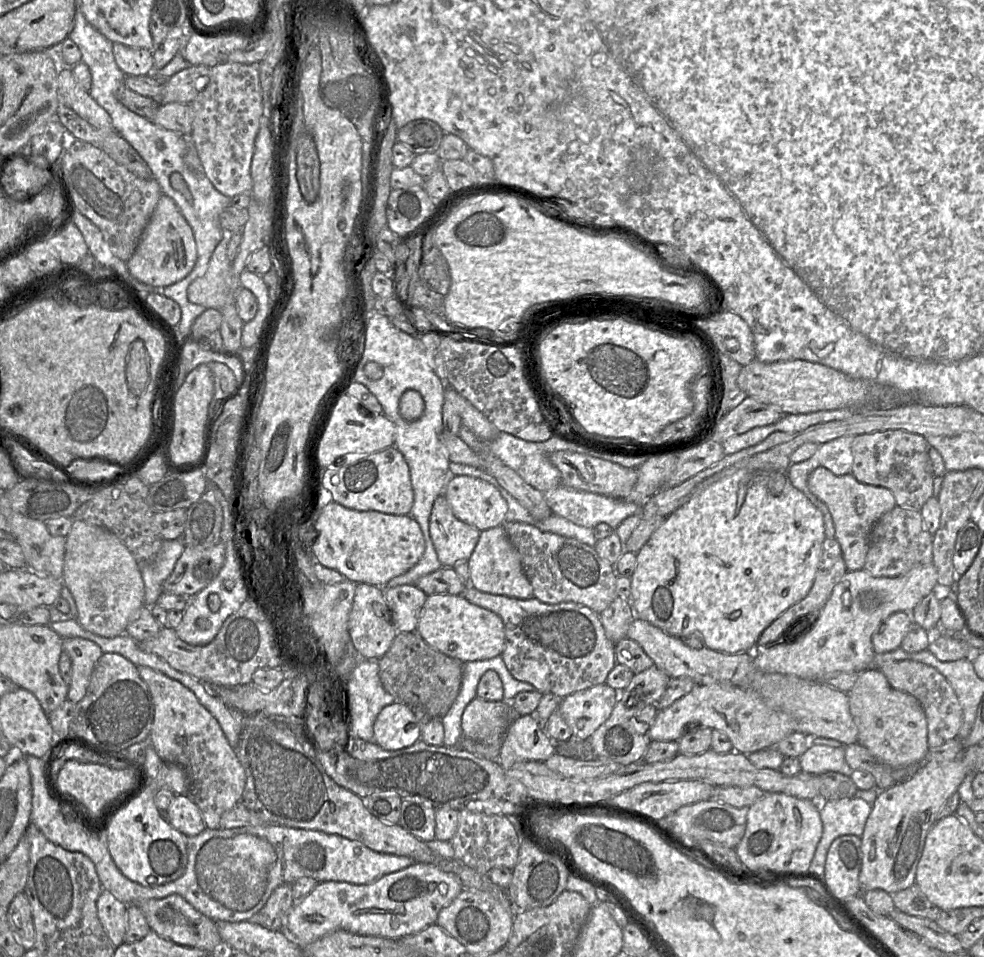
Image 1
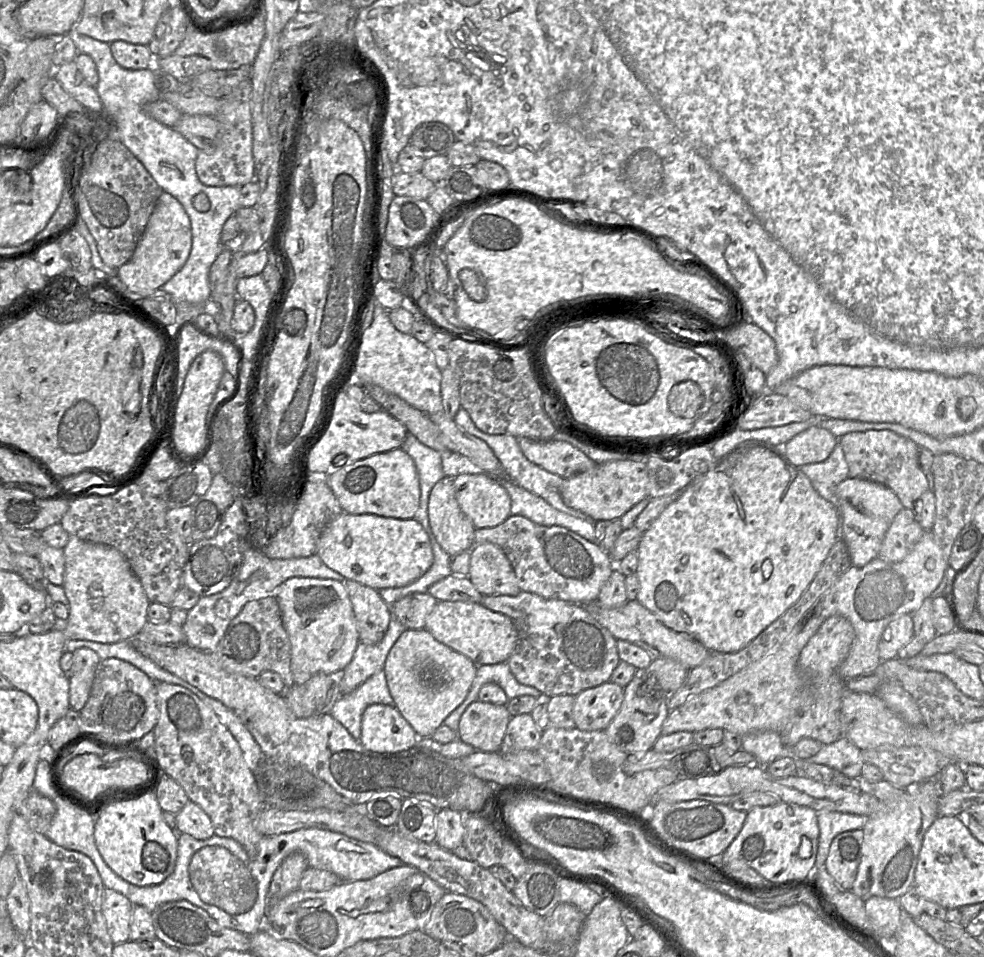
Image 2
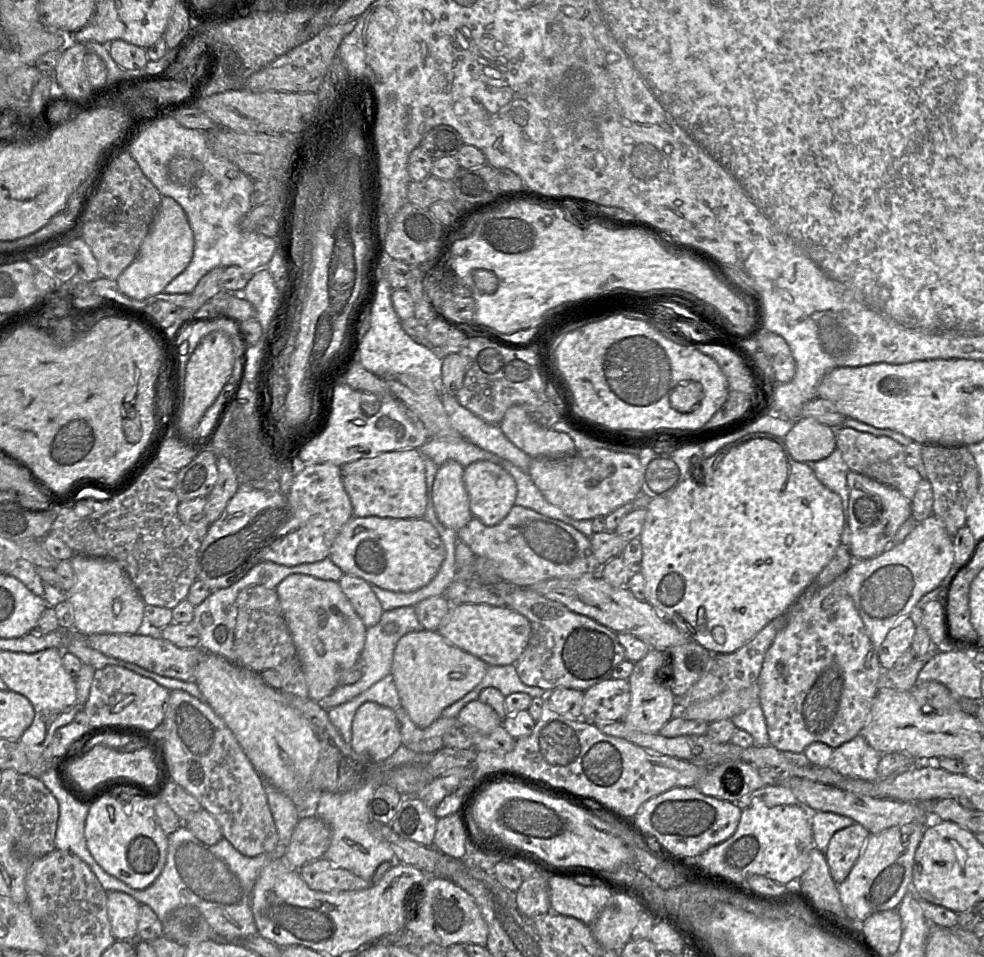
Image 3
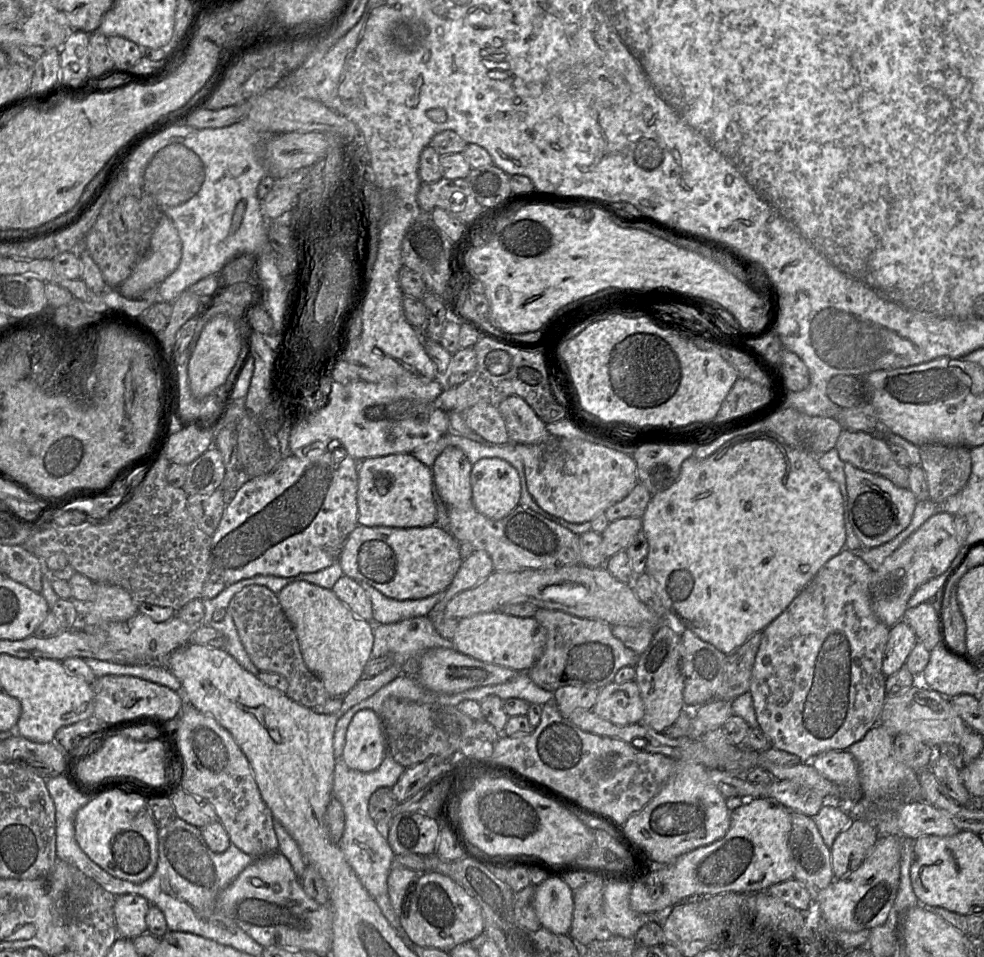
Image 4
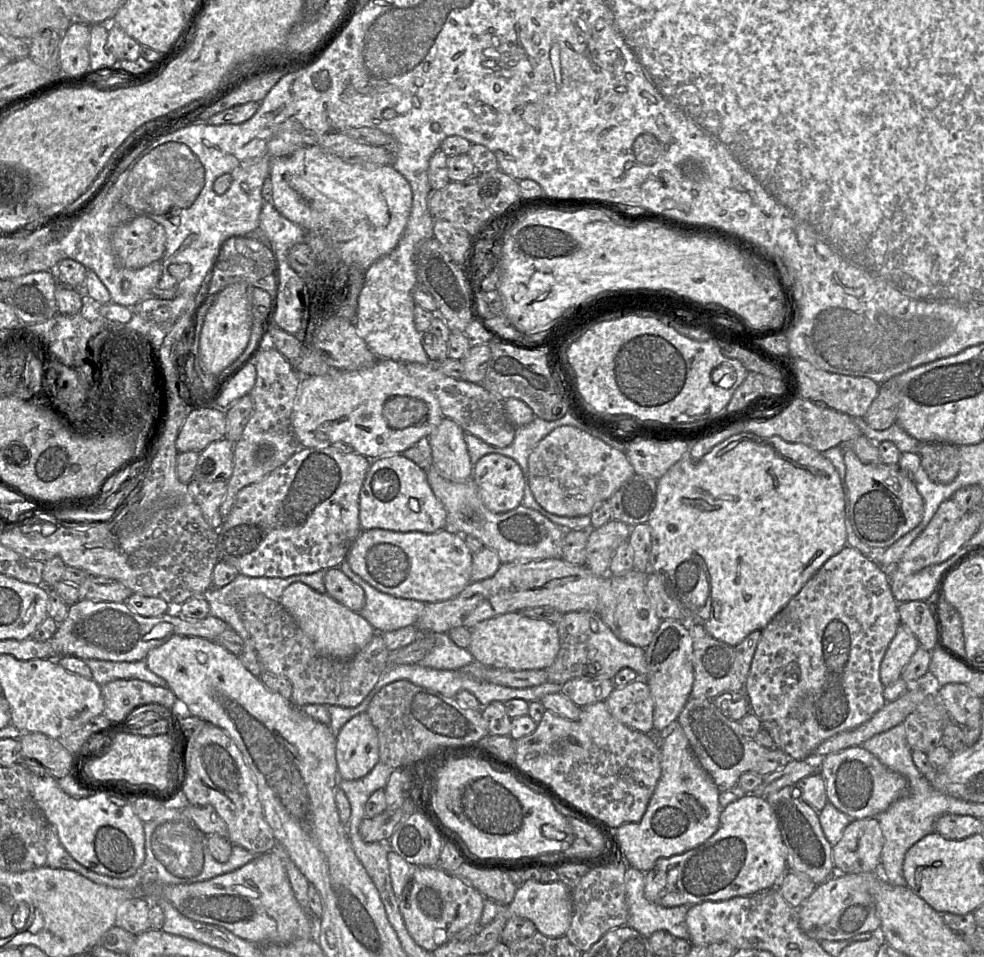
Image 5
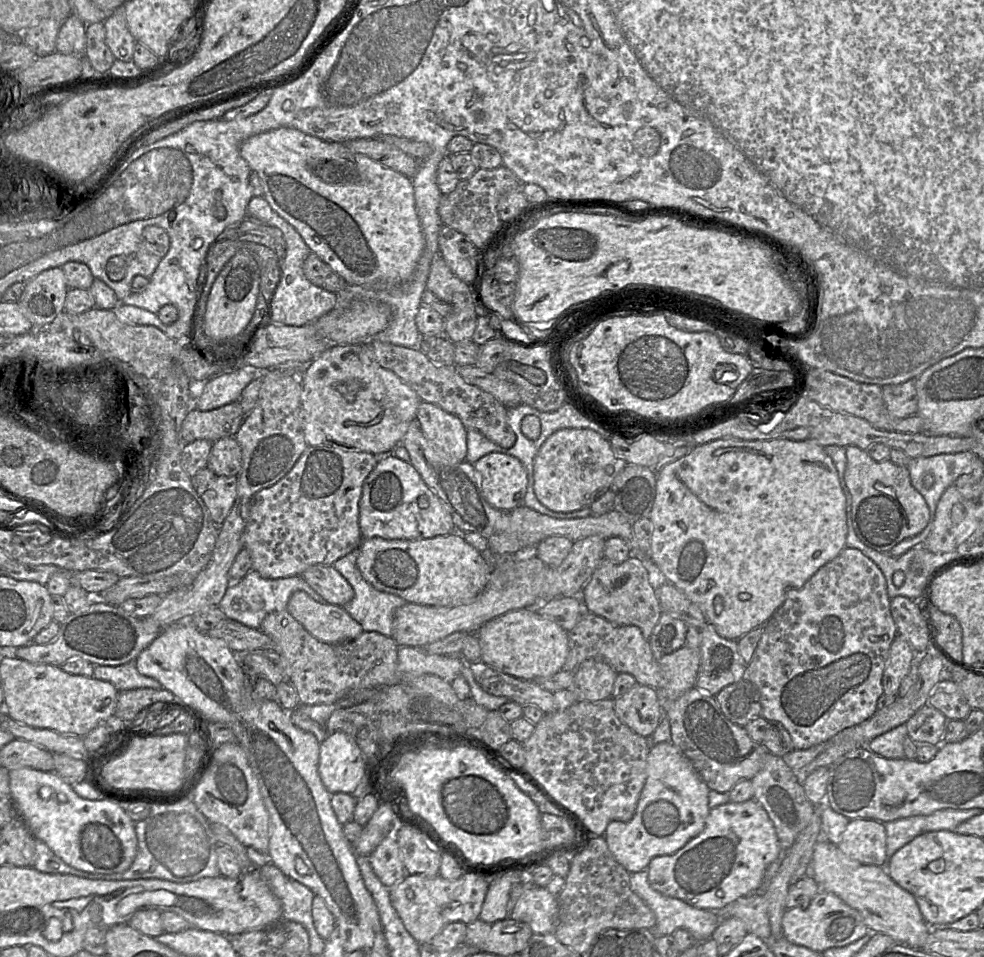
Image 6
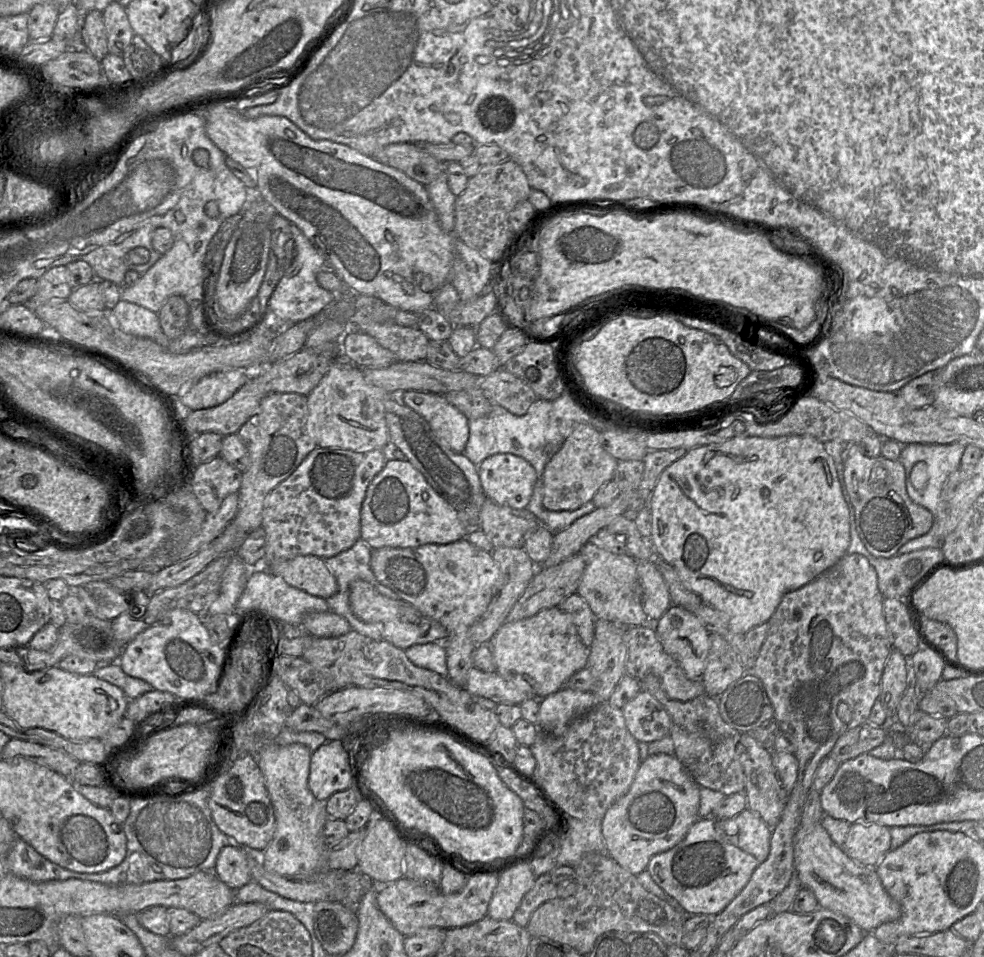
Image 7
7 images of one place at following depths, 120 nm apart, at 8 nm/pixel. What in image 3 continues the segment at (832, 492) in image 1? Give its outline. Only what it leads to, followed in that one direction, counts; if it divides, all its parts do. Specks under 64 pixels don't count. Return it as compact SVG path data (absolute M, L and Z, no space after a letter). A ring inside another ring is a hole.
M849 471L846 479L849 488L847 523L851 530L850 553L855 560L878 556L893 543L892 538L898 528L912 517L911 501L896 489L854 471Z

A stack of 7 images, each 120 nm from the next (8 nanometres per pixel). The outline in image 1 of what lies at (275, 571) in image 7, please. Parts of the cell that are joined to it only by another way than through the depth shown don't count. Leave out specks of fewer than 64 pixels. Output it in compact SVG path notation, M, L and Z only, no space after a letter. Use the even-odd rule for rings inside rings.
M359 583L349 616L349 634L351 643L360 654L360 660L379 660L390 649L398 631L394 621L389 620L384 589L374 585Z

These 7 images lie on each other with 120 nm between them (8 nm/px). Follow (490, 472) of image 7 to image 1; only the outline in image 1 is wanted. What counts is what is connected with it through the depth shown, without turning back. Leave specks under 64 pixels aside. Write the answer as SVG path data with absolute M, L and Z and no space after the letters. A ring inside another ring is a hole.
M452 476L444 496L461 521L485 531L503 525L508 503L499 490L485 480L471 476Z

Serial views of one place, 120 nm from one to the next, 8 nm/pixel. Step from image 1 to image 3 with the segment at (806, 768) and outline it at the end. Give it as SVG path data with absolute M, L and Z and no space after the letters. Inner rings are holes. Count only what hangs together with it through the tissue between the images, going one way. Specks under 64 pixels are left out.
M857 735L841 746L833 748L828 767L843 776L876 781L881 756L881 753L873 749L862 735Z

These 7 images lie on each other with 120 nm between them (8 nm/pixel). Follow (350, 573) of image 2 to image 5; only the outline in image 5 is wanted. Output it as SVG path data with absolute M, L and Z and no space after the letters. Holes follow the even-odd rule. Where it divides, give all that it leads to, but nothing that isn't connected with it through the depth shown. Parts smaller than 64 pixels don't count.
M446 528L435 533L395 532L385 529L363 530L347 555L352 570L375 589L398 598L434 603L460 594L471 582L473 554L460 533Z

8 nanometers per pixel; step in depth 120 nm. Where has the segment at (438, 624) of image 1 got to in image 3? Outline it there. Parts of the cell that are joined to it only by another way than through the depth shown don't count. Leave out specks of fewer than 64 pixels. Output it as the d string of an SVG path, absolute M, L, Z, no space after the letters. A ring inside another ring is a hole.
M455 604L442 620L438 633L456 647L480 658L489 666L514 664L528 645L530 621L509 607L487 604Z

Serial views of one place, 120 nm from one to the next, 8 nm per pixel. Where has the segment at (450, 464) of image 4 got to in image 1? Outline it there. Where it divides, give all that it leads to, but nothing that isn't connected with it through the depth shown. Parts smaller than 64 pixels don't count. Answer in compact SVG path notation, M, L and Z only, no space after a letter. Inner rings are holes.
M444 494L433 504L429 530L442 567L449 568L458 562L469 560L481 533L454 515Z

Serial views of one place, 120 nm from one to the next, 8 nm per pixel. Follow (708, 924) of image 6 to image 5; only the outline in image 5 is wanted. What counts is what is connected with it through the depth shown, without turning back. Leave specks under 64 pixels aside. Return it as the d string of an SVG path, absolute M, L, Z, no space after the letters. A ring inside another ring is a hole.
M628 867L625 886L629 917L627 926L647 939L658 930L666 930L675 938L689 940L686 914L693 905L663 907L648 901L644 895L646 872Z

